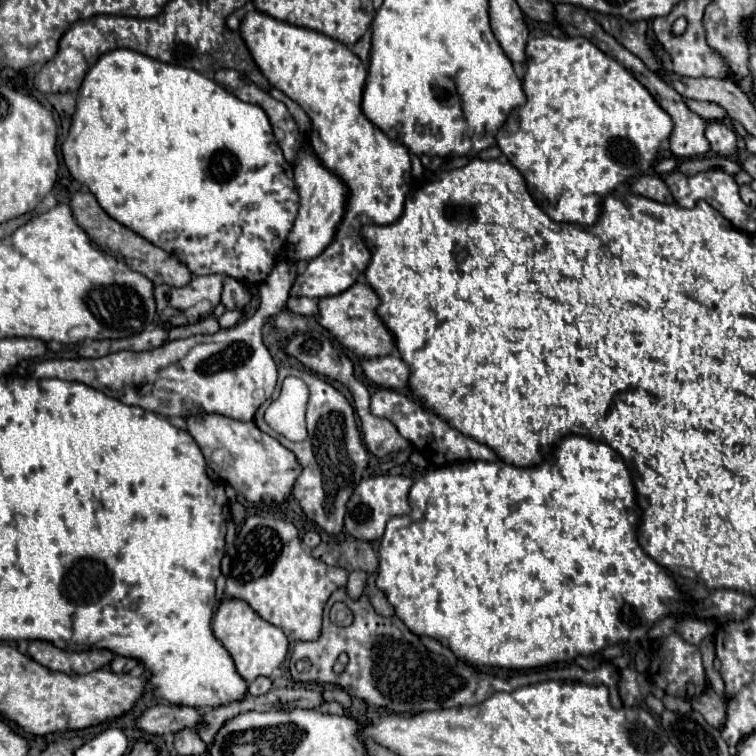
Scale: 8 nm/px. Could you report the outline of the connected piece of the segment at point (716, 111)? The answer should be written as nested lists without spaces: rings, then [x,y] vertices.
[[[685,100],[685,104],[689,106],[689,110],[693,110],[695,114],[699,114],[703,120],[723,120],[727,114],[721,106],[713,104],[713,102],[697,102],[697,100]]]

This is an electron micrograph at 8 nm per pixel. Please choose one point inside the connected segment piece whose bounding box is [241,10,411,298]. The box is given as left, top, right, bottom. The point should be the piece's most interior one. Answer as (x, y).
(323, 76)

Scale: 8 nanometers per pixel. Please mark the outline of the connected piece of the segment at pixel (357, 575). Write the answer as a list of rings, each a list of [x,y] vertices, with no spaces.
[[[351,572],[349,574],[349,582],[345,586],[347,596],[353,598],[353,600],[359,600],[359,596],[363,594],[363,588],[365,588],[365,580],[367,580],[365,572]]]

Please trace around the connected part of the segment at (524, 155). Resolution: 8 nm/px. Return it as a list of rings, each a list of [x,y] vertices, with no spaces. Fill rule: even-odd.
[[[533,38],[527,42],[525,56],[527,72],[523,76],[523,92],[527,102],[517,110],[521,118],[519,132],[511,132],[511,122],[505,122],[497,130],[495,142],[507,160],[519,168],[535,204],[539,204],[551,220],[591,226],[599,218],[601,202],[611,190],[653,166],[659,144],[669,138],[673,122],[627,68],[587,38]]]

